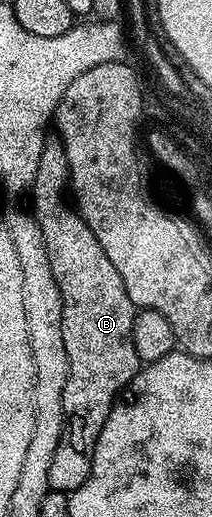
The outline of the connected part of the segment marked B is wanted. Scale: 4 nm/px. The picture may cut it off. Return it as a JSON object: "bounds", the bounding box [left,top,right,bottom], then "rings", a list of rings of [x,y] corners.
{"bounds":[29,138,141,493],"rings":[[[48,138],[41,155],[41,165],[38,166],[35,186],[31,188],[29,195],[30,198],[35,198],[33,214],[45,237],[49,265],[53,265],[53,277],[57,281],[57,289],[61,289],[63,302],[61,337],[65,337],[65,353],[69,357],[71,375],[67,378],[63,394],[63,432],[61,441],[57,441],[57,453],[53,453],[53,465],[49,465],[49,485],[52,491],[68,493],[85,485],[93,465],[93,449],[97,445],[97,437],[101,437],[101,429],[111,408],[115,406],[121,392],[131,384],[141,366],[137,349],[133,349],[136,305],[129,293],[125,293],[125,281],[121,281],[121,273],[117,273],[117,269],[113,269],[113,261],[105,257],[101,241],[97,241],[93,229],[89,229],[87,222],[69,202],[67,194],[70,177],[67,150],[58,138]]]}

